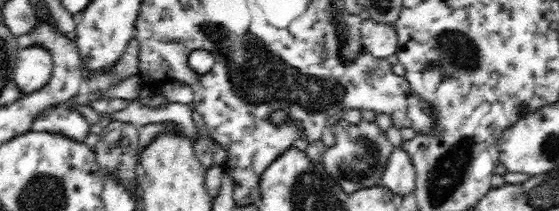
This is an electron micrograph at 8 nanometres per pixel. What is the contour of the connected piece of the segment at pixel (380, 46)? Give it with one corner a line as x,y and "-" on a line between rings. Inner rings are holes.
370,19
362,20
360,27
362,49
376,59
385,59
396,53
398,34
392,24
380,24

